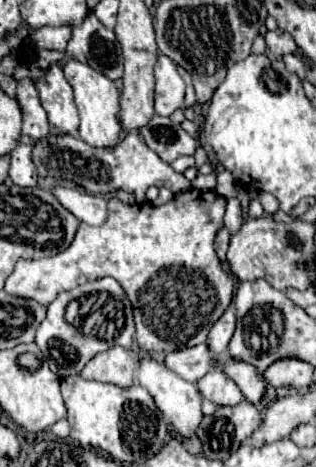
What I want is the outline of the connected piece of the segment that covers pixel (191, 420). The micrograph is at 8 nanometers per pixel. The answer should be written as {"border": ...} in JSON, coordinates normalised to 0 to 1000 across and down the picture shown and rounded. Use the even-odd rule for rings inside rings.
{"border":[[[446,769],[440,777],[440,816],[446,824],[478,842],[478,850],[491,854],[491,867],[503,872],[503,880],[541,897],[541,910],[547,919],[598,940],[604,931],[617,931],[623,914],[636,910],[636,897],[642,897],[642,884],[636,884],[636,846],[617,829],[617,820],[598,820],[573,807],[560,807],[547,794],[535,794],[516,777],[491,773],[491,769]]]}

